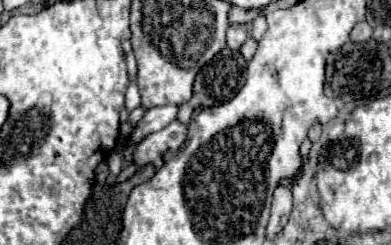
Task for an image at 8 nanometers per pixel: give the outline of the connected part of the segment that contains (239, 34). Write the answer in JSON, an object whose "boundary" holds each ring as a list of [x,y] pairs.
{"boundary":[[[231,25],[227,29],[227,47],[237,51],[247,39],[247,27],[245,25]]]}

